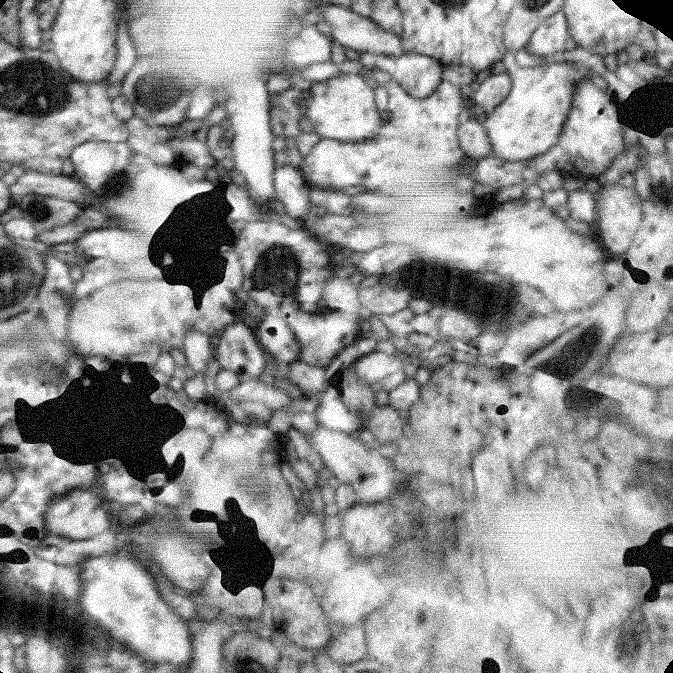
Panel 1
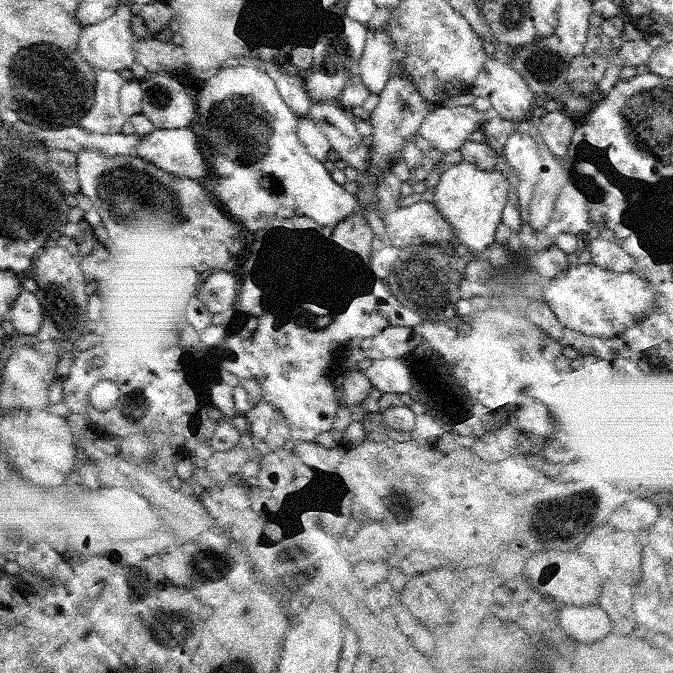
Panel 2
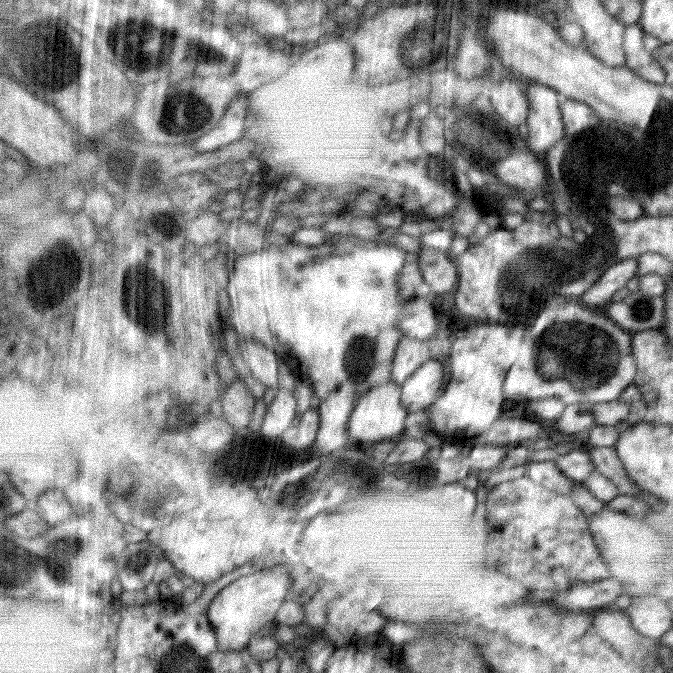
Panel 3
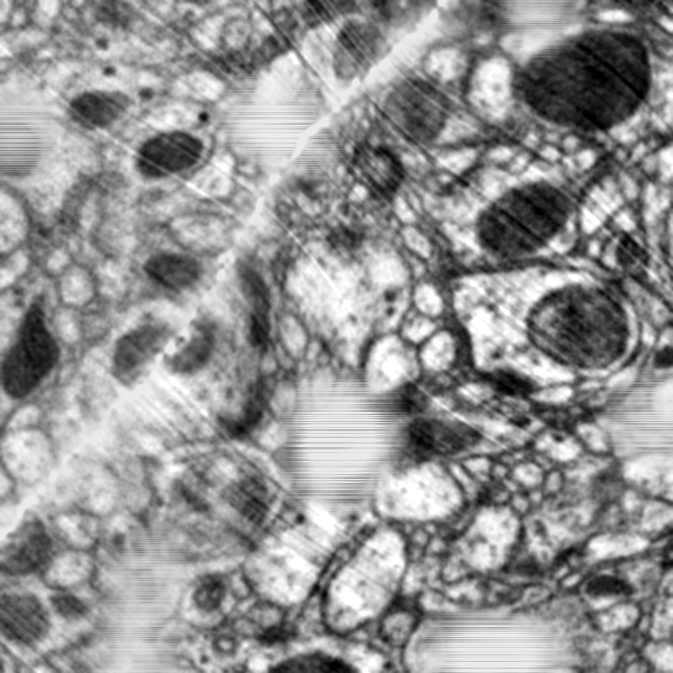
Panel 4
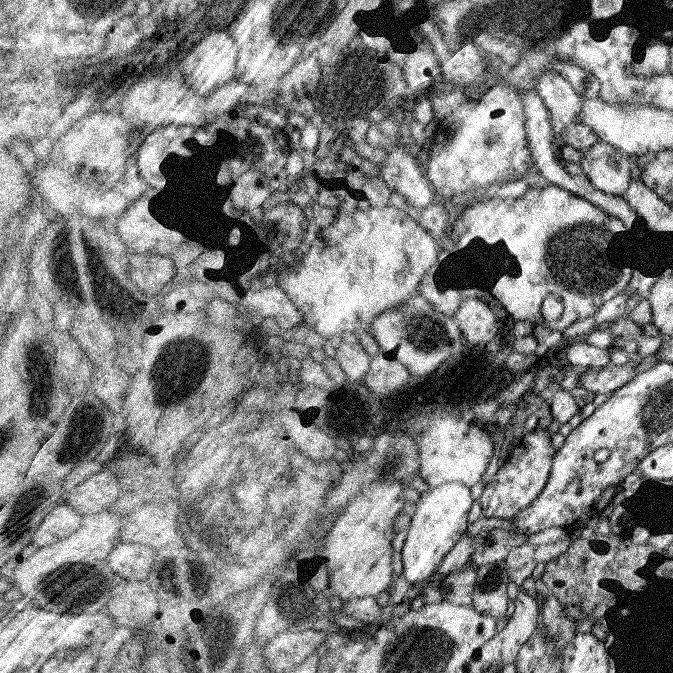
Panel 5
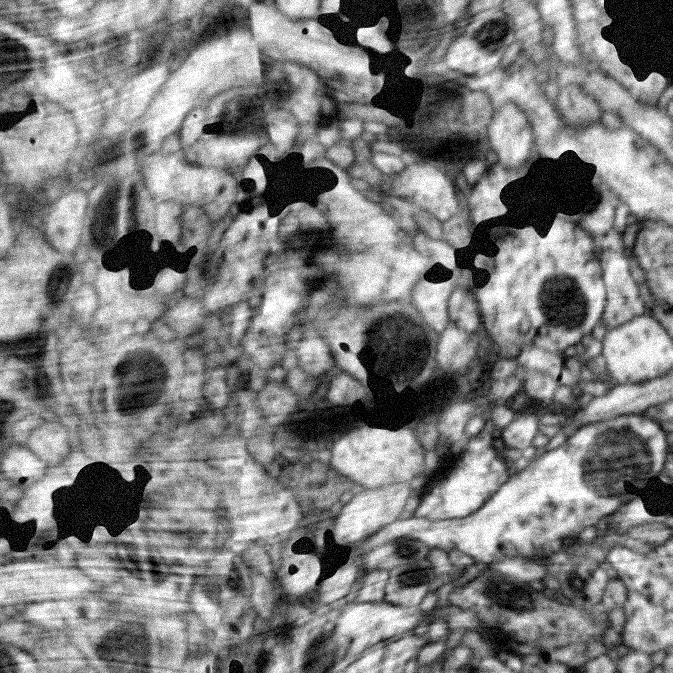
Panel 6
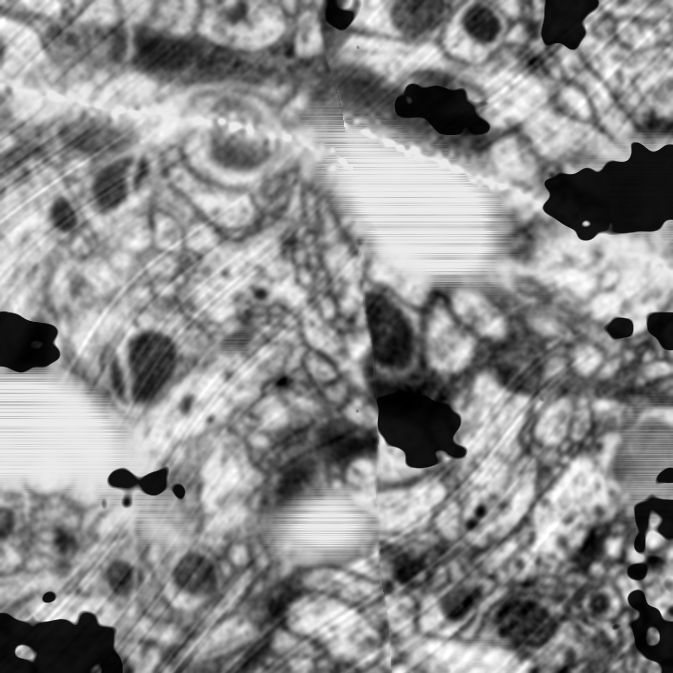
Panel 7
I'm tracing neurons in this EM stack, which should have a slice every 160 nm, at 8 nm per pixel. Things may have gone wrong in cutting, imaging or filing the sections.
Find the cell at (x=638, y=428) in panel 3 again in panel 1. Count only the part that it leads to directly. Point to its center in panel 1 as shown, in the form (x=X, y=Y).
(x=83, y=34)

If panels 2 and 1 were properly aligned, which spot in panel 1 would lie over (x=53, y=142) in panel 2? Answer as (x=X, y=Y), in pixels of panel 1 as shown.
(x=27, y=321)

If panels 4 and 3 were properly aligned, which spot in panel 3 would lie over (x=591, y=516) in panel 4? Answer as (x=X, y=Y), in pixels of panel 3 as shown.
(x=512, y=543)

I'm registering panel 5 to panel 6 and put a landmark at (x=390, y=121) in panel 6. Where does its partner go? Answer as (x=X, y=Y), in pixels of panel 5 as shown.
(x=331, y=121)

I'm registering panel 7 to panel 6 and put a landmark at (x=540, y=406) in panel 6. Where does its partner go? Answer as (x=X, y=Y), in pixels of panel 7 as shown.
(x=569, y=397)

